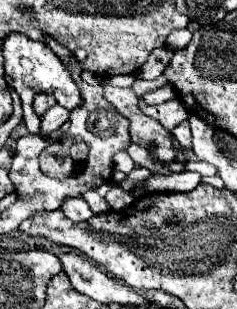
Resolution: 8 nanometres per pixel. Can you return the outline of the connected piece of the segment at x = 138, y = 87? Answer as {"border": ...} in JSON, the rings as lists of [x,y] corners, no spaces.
{"border":[[[161,75],[155,80],[151,81],[136,79],[133,83],[132,90],[138,98],[142,98],[145,92],[148,92],[149,90],[155,90],[165,84],[168,84],[168,80],[164,75]]]}

